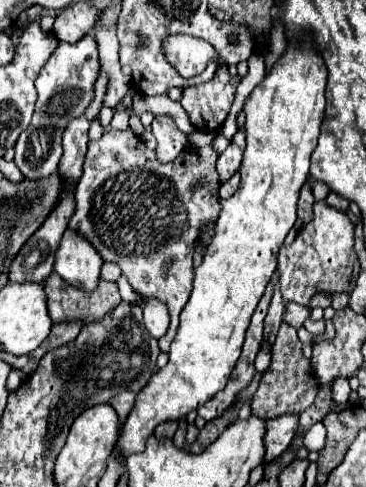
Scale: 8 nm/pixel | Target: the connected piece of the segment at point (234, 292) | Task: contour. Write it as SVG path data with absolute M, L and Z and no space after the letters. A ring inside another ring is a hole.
M309 39L301 41L301 43L289 43L287 45L287 51L285 55L275 63L275 67L271 69L271 73L253 89L253 93L249 95L249 99L245 101L245 115L247 115L247 121L245 121L245 135L247 135L247 147L245 147L245 157L243 157L243 163L241 163L241 185L239 189L235 191L235 195L231 199L221 199L219 198L219 203L221 203L221 215L217 219L217 233L213 237L213 241L209 243L205 255L203 255L203 263L195 269L195 281L193 281L193 293L187 301L187 305L183 307L181 311L181 323L179 323L179 329L177 329L177 335L171 343L171 351L169 351L169 363L159 369L159 373L155 373L149 381L149 385L145 385L145 389L137 395L135 399L135 405L131 409L131 413L127 415L127 421L123 425L123 433L117 441L117 449L119 449L119 459L125 461L131 453L139 453L143 447L145 447L145 441L153 435L155 427L165 423L165 421L173 421L173 419L183 419L189 411L201 407L205 401L209 401L209 397L213 397L217 391L221 391L241 355L241 347L243 347L243 339L245 339L245 331L249 327L249 321L251 321L251 315L265 291L265 285L271 281L273 273L275 273L275 267L277 267L277 253L283 245L283 239L285 235L289 233L289 229L293 227L295 223L295 209L297 209L297 199L299 199L299 189L301 185L307 181L309 177L309 157L311 157L311 151L315 149L317 145L317 137L319 137L319 125L323 121L323 111L325 111L325 83L327 83L327 69L321 61L321 57L315 53L313 45Z

